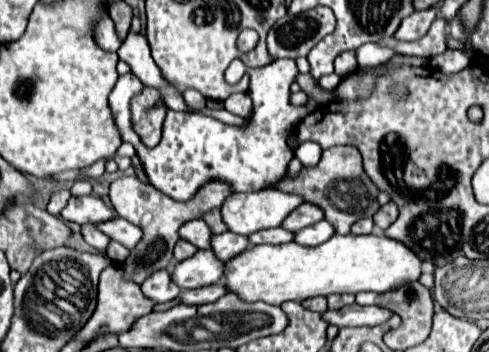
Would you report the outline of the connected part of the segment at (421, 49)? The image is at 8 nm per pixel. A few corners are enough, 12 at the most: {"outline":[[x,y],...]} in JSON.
{"outline":[[436,18],[416,42],[380,40],[404,56],[434,58],[446,50],[446,22]]}

